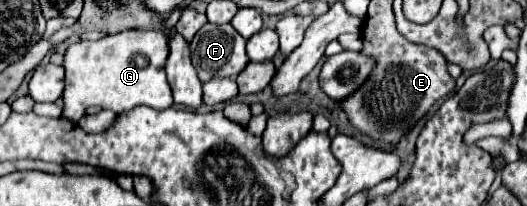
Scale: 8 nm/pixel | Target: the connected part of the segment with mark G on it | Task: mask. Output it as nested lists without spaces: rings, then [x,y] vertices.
[[[124,31],[124,33],[116,33],[116,35],[108,35],[104,39],[98,41],[78,41],[72,43],[66,53],[64,53],[64,93],[62,93],[62,101],[64,101],[64,109],[62,109],[62,117],[78,123],[78,119],[86,113],[88,107],[100,107],[100,109],[110,109],[116,115],[128,113],[138,105],[146,105],[152,109],[168,109],[174,101],[172,101],[172,91],[170,85],[166,81],[166,73],[164,73],[164,61],[168,57],[168,39],[162,31]]]

